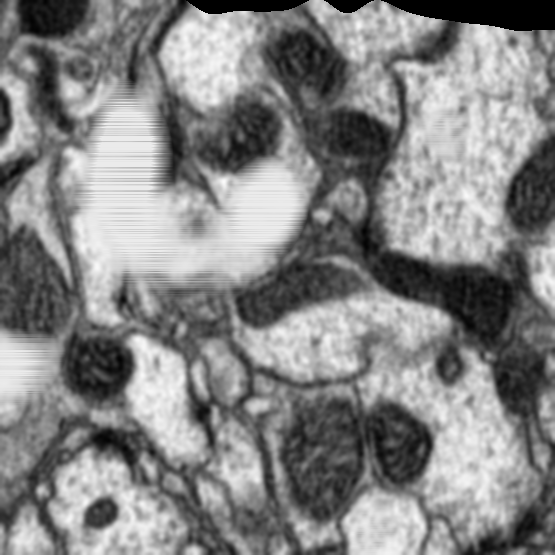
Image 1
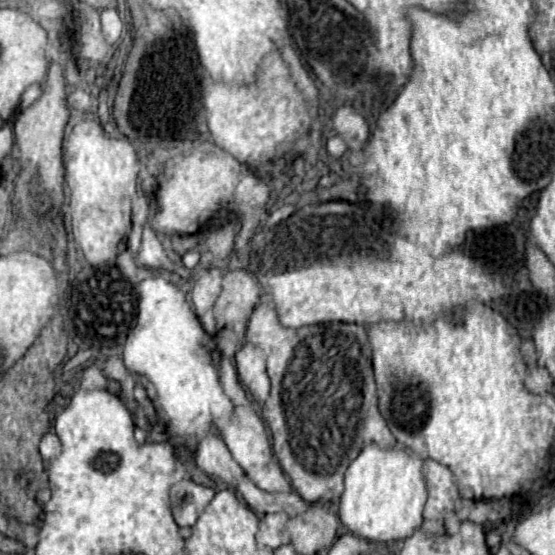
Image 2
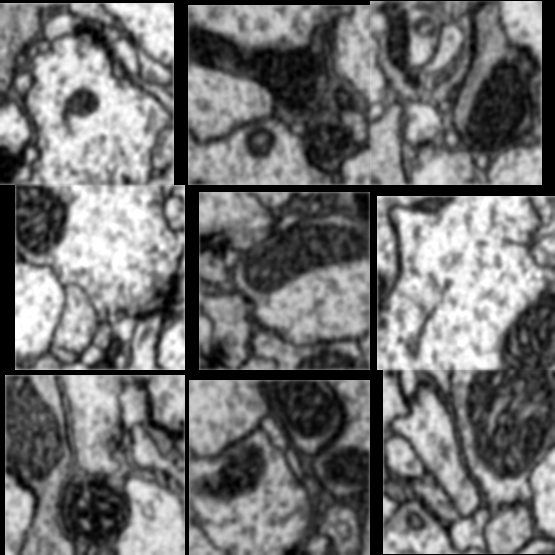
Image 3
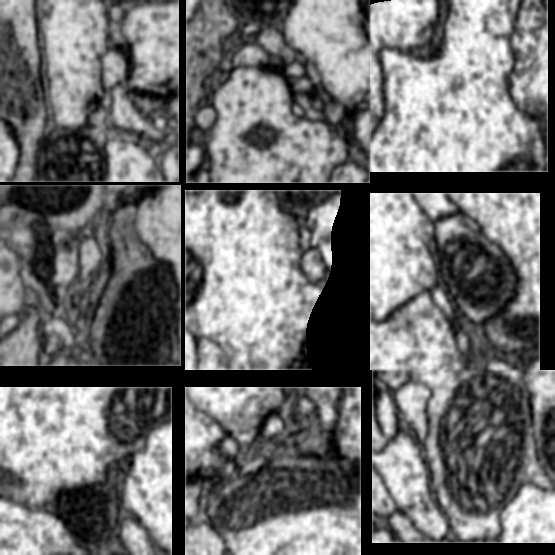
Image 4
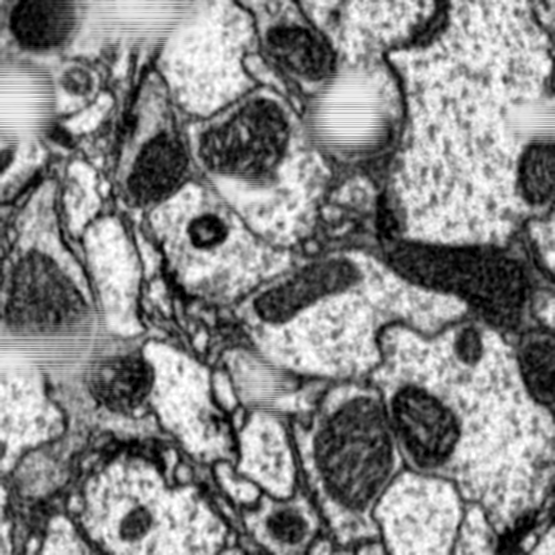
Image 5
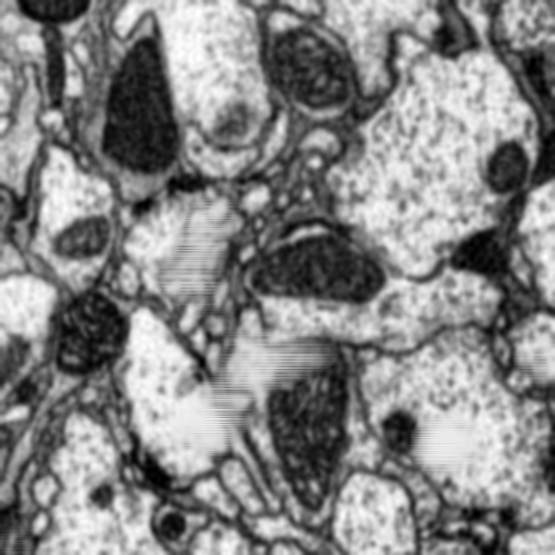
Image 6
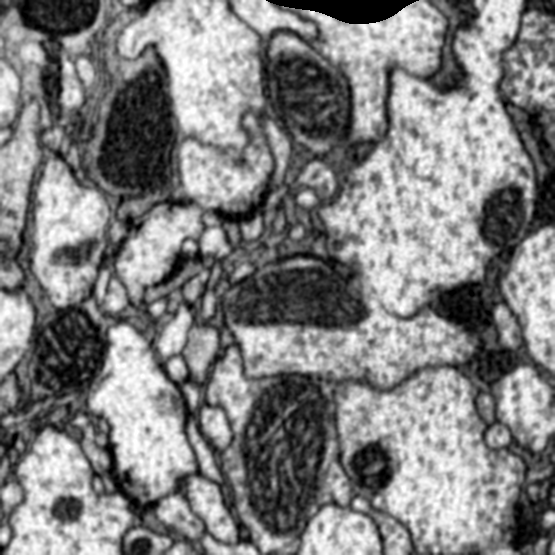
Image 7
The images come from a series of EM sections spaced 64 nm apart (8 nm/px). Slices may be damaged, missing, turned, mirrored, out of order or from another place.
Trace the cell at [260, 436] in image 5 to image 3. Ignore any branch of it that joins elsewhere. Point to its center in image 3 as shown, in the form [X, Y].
[429, 428]

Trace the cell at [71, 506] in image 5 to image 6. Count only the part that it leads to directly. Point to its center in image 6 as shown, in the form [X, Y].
[46, 489]

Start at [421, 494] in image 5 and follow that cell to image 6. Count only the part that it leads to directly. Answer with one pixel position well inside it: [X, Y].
[374, 522]

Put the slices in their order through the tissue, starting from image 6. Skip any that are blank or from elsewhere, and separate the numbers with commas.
6, 7, 2, 4, 3, 1, 5

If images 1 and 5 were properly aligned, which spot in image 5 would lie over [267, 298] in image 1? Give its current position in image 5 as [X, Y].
[285, 297]

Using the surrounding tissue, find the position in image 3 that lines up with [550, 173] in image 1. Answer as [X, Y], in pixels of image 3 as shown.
[545, 319]

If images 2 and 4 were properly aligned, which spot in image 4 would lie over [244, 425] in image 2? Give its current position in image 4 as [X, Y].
[402, 464]

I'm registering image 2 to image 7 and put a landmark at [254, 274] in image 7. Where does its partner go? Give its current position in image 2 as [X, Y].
[287, 221]

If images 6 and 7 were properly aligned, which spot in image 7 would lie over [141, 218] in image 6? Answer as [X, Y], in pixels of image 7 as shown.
[132, 236]

